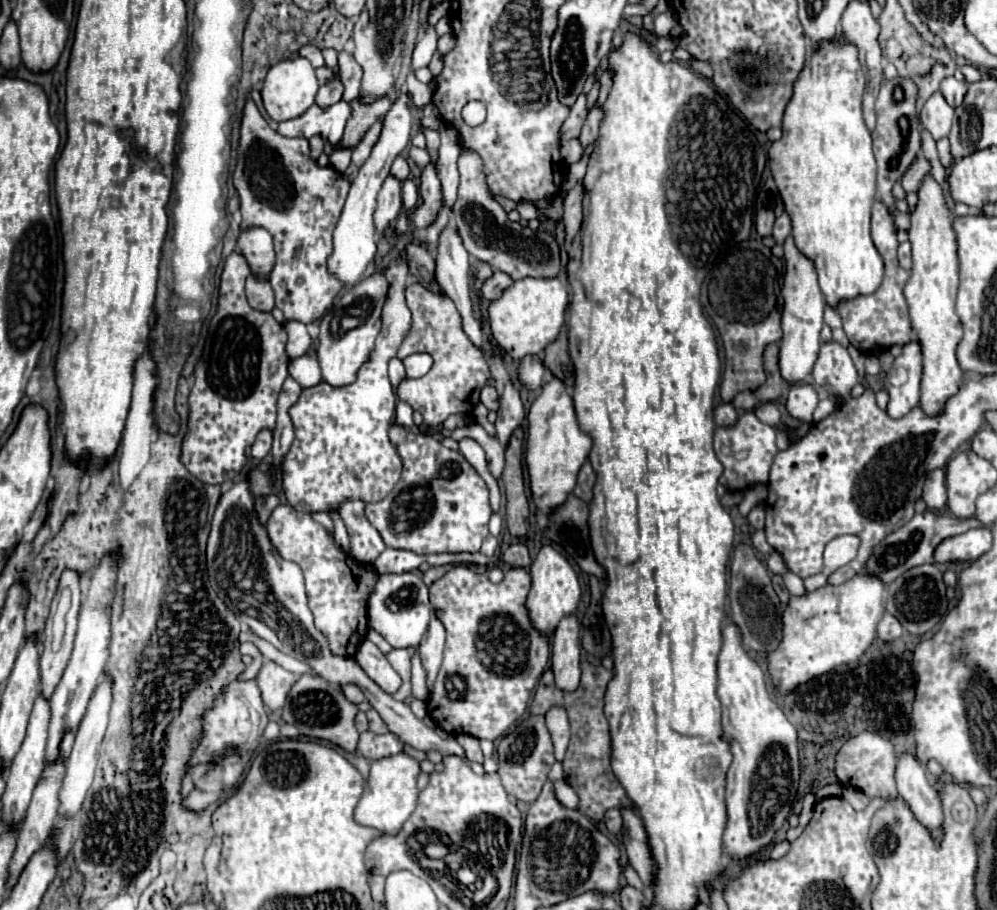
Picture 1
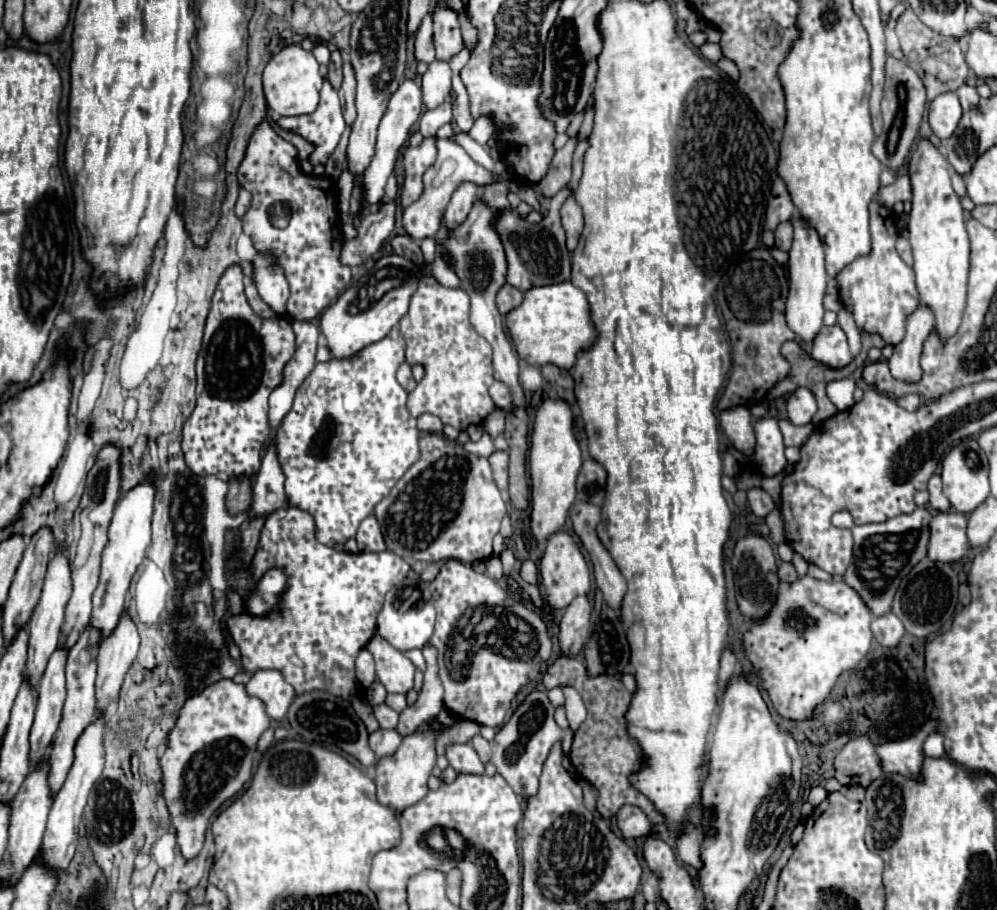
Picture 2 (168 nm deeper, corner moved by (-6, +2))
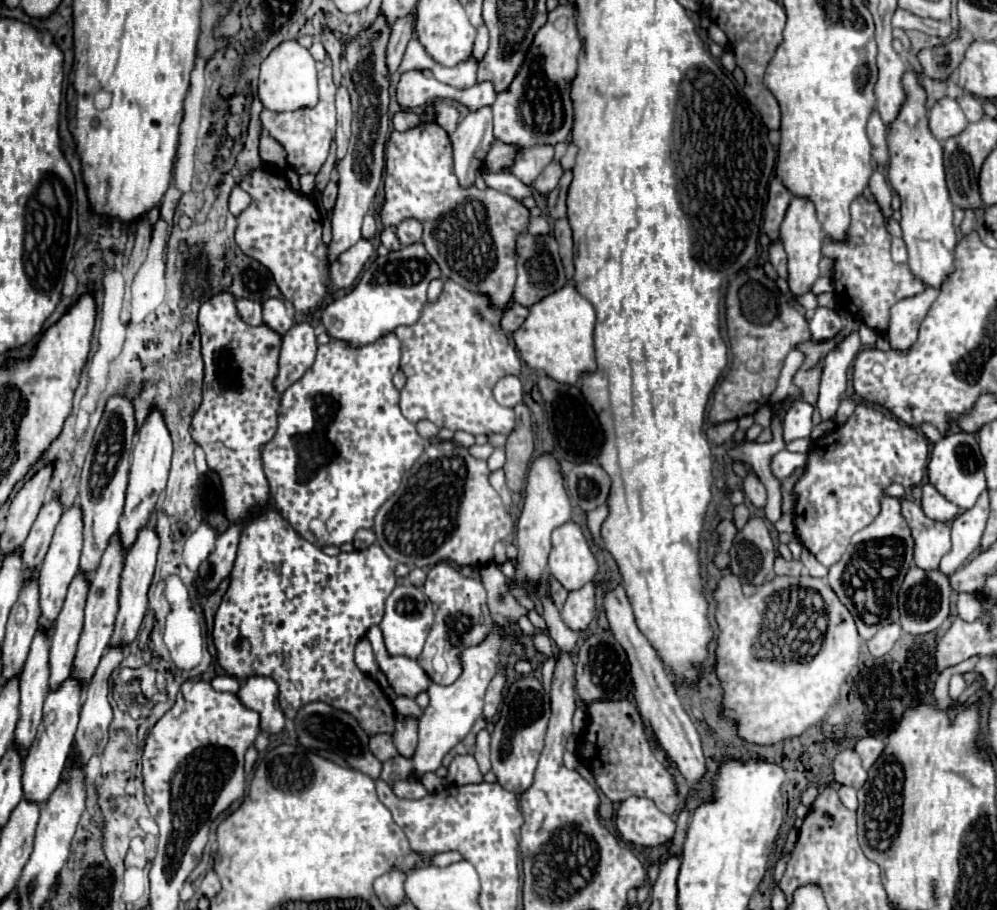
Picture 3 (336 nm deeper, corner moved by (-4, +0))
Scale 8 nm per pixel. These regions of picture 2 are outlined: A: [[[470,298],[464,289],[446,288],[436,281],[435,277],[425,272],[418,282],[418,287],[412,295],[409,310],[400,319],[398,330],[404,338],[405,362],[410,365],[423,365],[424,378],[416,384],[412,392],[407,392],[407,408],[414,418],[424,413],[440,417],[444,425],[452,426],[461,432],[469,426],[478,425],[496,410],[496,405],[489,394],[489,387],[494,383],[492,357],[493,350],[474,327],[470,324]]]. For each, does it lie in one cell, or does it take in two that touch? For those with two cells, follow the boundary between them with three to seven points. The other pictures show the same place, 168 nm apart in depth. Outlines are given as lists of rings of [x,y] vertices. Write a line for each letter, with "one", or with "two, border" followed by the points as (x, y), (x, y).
A: one

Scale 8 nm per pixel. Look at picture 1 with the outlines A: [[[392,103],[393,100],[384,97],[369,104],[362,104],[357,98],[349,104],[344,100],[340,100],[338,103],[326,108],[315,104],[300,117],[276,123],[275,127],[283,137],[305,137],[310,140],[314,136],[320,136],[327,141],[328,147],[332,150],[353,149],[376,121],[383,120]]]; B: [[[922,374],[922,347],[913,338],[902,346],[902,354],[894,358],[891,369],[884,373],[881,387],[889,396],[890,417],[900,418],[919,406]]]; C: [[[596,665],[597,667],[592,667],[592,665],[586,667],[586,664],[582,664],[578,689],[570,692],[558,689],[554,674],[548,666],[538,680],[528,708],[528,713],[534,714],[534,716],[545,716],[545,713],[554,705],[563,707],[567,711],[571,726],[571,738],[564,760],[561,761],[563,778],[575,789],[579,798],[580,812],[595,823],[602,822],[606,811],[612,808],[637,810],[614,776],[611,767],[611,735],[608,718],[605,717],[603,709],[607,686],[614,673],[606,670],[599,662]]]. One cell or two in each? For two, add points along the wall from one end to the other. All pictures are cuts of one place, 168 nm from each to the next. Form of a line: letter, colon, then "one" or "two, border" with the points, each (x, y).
A: two, border (349, 104), (350, 113), (341, 137), (331, 148)
B: one
C: one

